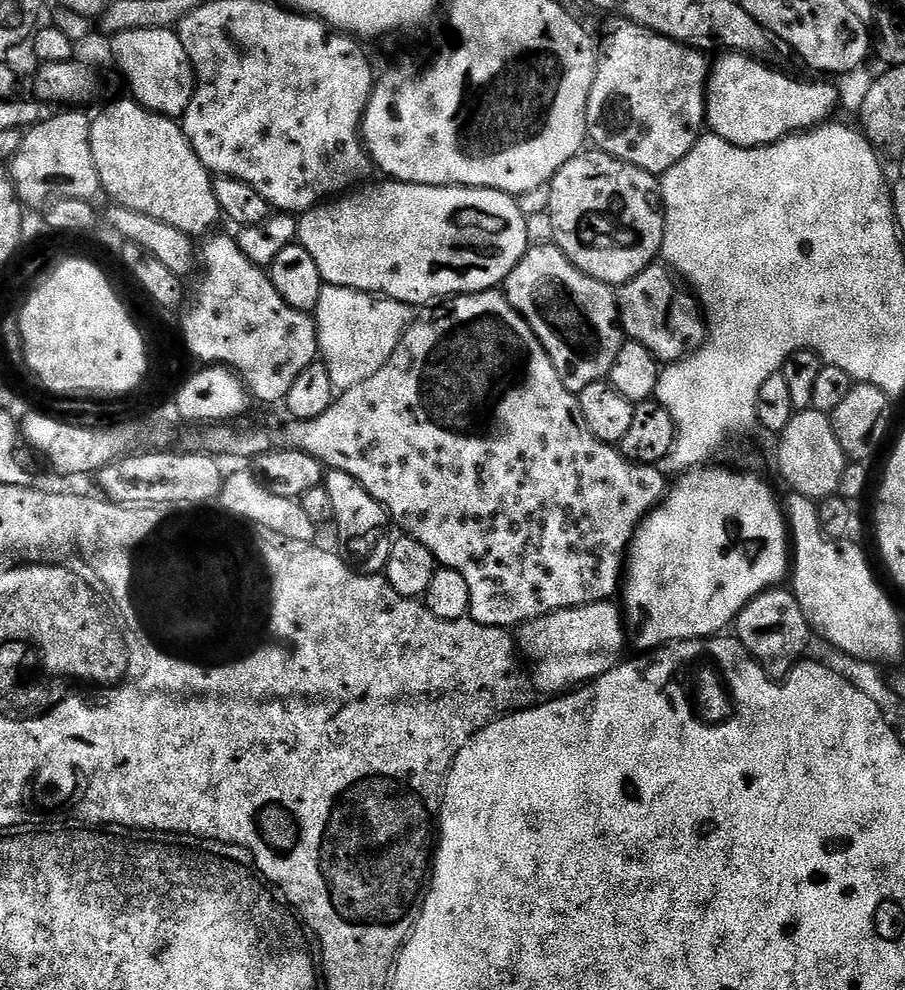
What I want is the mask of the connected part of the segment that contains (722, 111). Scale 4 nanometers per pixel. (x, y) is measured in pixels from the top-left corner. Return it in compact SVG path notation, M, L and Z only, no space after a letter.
M725 51L724 56L720 56L717 60L713 59L710 64L710 75L708 78L708 101L706 102L706 124L710 129L711 135L722 138L726 142L730 142L735 148L763 148L766 144L776 144L783 140L785 136L793 135L797 132L806 132L814 128L819 128L821 124L829 119L828 116L836 108L840 96L836 93L836 88L832 84L823 84L823 79L812 78L816 80L791 80L784 72L771 72L764 64L759 64L759 59L753 58L751 55L743 52Z

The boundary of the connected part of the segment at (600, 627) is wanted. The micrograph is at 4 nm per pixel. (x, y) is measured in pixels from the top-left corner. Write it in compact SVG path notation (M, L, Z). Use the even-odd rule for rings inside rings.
M605 602L603 604L587 604L581 608L567 608L566 610L558 610L557 612L552 612L548 616L543 616L537 620L532 620L528 624L523 625L518 632L518 648L522 653L523 659L529 660L532 663L532 672L530 671L531 679L534 681L535 687L542 691L548 692L544 694L564 694L569 690L575 689L577 686L587 685L589 682L594 680L599 680L602 674L606 674L608 671L611 671L612 665L617 663L618 658L626 649L626 633L624 631L624 617L622 615L621 609L619 607L615 608L615 603Z

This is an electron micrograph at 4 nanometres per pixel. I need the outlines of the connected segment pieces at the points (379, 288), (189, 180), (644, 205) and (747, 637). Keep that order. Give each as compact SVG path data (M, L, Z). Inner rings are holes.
M391 178L385 179L383 182L385 184L369 183L364 186L369 186L369 188L361 187L359 190L349 191L339 198L329 199L299 217L296 225L298 243L314 257L314 263L318 266L318 274L322 274L325 285L334 288L353 288L356 292L370 292L377 297L397 300L409 306L417 306L416 304L428 306L433 302L439 302L453 296L462 296L470 292L491 292L499 289L514 270L514 266L518 266L518 262L522 262L522 258L528 253L530 247L528 220L524 217L523 210L516 205L519 204L517 197L510 196L507 192L499 192L493 188L455 188L454 186L407 184Z
M131 98L120 100L92 120L92 153L103 195L113 196L117 205L176 227L191 238L207 237L215 229L212 227L221 223L222 213L214 194L213 173L200 161L183 127L173 117L160 116Z
M599 150L581 151L579 156L570 158L570 162L566 162L566 166L562 166L562 170L558 170L558 174L554 174L551 184L547 185L548 192L548 220L552 223L552 236L557 248L562 250L562 254L566 254L566 258L570 258L570 262L574 262L574 266L578 266L578 270L582 270L586 274L590 274L590 278L594 278L603 284L619 286L630 282L638 274L642 274L642 270L646 270L652 264L657 263L658 257L664 250L664 201L662 199L662 184L653 173L642 170L633 164L622 162L618 158L614 158L610 154Z
M777 586L758 594L734 621L735 639L770 678L783 678L805 659L810 625L796 596L787 587Z

